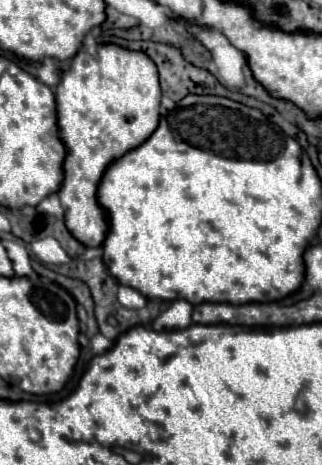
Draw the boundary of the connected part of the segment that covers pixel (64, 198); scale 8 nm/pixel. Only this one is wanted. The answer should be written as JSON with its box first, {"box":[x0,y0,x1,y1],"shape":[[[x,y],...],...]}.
{"box":[54,44,160,246],"shape":[[[98,44],[98,50],[96,50],[96,56],[88,54],[84,48],[78,50],[78,54],[72,58],[72,64],[66,72],[62,72],[62,78],[60,78],[60,84],[54,88],[56,92],[56,112],[58,112],[58,138],[62,140],[64,148],[66,148],[66,158],[64,158],[64,180],[62,180],[62,186],[58,188],[58,196],[60,196],[60,202],[62,202],[62,208],[64,208],[64,218],[66,218],[66,226],[70,230],[70,234],[80,240],[82,244],[86,246],[100,246],[102,240],[104,240],[104,234],[106,234],[106,214],[104,210],[98,206],[96,202],[96,190],[98,190],[98,182],[102,178],[102,172],[106,170],[106,166],[118,158],[118,156],[124,156],[128,150],[136,148],[138,144],[142,144],[158,126],[158,118],[160,118],[160,86],[158,86],[158,70],[154,70],[154,62],[150,62],[150,58],[146,58],[146,54],[142,52],[134,52],[134,50],[126,50],[118,44]]]}

